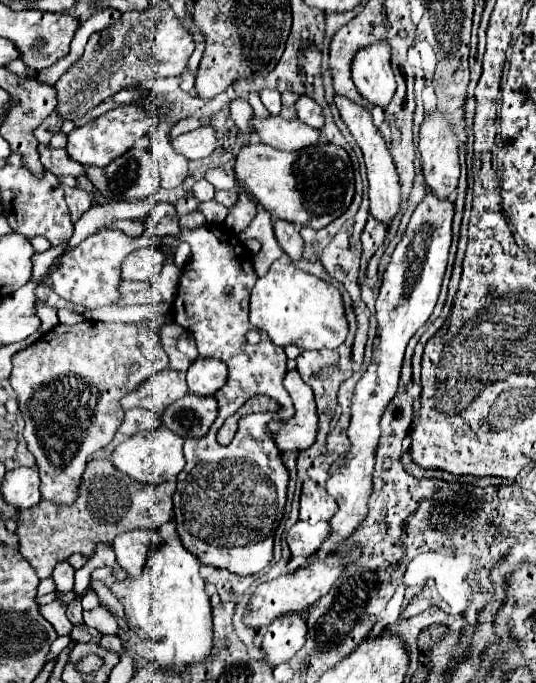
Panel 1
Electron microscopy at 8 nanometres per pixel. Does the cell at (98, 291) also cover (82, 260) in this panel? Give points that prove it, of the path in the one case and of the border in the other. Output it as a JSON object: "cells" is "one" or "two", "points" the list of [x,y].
{"cells":"one","points":[[91,275]]}

